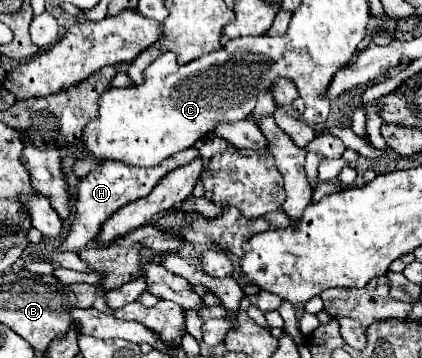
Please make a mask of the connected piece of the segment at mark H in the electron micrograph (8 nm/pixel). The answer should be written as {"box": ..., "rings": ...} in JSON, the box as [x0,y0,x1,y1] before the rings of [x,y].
{"box":[59,148,201,252],"rings":[[[189,148],[189,150],[183,150],[181,154],[175,154],[173,158],[167,158],[165,162],[161,162],[161,166],[153,166],[153,168],[137,168],[137,166],[125,166],[123,162],[113,162],[113,160],[107,160],[103,162],[97,170],[93,170],[87,178],[83,178],[79,184],[77,184],[77,202],[75,202],[75,218],[73,218],[73,224],[71,224],[71,232],[69,236],[61,242],[61,248],[59,250],[71,250],[71,252],[79,252],[83,250],[85,246],[89,246],[101,224],[115,212],[119,210],[121,206],[125,206],[127,202],[133,202],[133,200],[139,200],[143,196],[147,196],[155,186],[157,182],[173,172],[175,168],[181,168],[193,160],[201,158],[199,156],[199,150],[197,148]]]}

